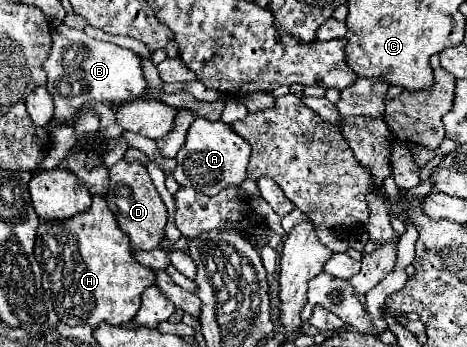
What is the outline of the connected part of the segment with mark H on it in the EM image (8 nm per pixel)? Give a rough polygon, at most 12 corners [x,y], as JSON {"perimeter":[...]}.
{"perimeter":[[93,196],[34,253],[66,325],[128,325],[156,281]]}

